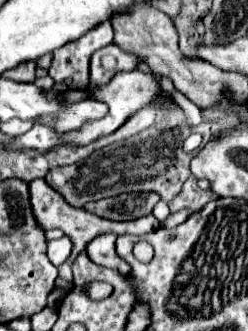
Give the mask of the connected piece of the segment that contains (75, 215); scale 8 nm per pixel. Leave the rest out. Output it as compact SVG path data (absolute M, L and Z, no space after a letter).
M43 178L39 180L33 180L29 184L29 194L31 194L31 208L33 208L33 214L35 214L35 220L39 222L39 228L47 230L47 228L59 228L65 232L65 236L71 238L73 242L73 250L69 258L58 267L58 277L55 281L55 287L68 289L73 284L72 264L74 260L83 252L85 244L93 238L97 238L99 234L107 234L107 232L113 232L117 236L123 236L123 234L147 234L155 228L159 228L159 220L149 214L149 216L143 216L139 220L127 220L127 222L115 222L115 220L107 220L107 218L101 218L101 216L95 216L87 210L81 210L81 208L73 208L69 206L59 194L55 194L55 190L51 186L47 186L47 182Z

